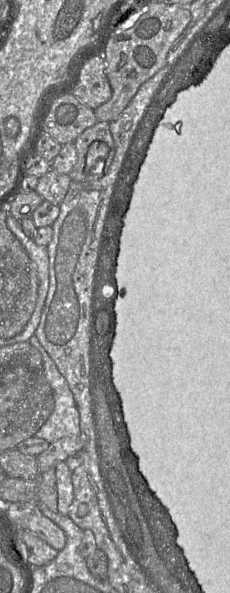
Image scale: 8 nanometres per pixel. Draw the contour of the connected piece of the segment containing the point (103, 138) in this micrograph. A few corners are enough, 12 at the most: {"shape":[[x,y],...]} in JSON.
{"shape":[[97,121],[74,141],[72,181],[93,181],[115,155],[109,122]]}

